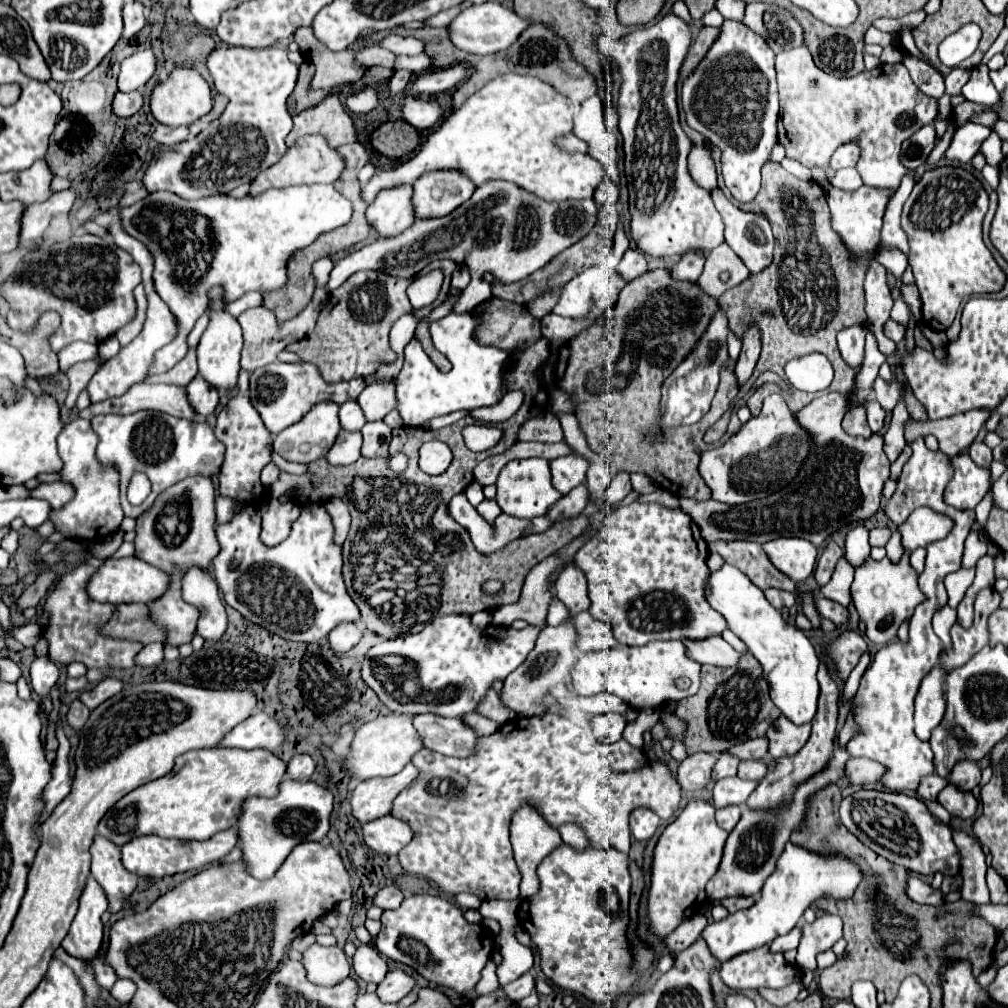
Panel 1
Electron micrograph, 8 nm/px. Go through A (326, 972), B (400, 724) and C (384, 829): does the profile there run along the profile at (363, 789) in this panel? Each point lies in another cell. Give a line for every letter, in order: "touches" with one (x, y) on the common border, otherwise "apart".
A: apart
B: touches (385, 776)
C: touches (376, 818)

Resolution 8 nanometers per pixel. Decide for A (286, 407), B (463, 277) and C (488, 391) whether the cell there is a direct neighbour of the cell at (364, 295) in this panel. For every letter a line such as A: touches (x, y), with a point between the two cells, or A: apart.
A: touches (333, 382)
B: touches (451, 274)
C: touches (436, 349)

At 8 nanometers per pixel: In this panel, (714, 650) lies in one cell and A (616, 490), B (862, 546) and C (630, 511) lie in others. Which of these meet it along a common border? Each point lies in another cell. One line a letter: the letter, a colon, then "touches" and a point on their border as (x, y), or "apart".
A: apart
B: apart
C: touches (700, 638)

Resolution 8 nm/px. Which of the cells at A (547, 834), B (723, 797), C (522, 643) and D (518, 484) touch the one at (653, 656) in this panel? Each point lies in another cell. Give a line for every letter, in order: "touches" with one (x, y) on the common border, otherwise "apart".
A: apart
B: apart
C: apart
D: apart

